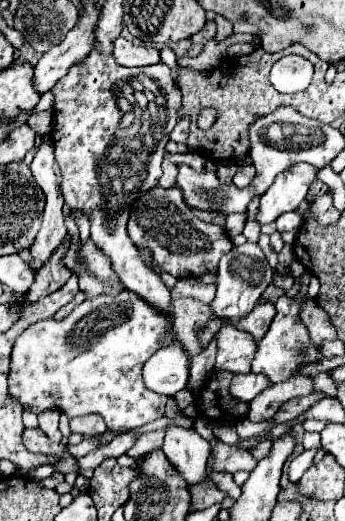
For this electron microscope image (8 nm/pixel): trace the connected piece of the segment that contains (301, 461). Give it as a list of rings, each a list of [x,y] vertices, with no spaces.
[[[304,451],[302,455],[298,455],[298,457],[290,463],[290,471],[288,471],[290,481],[294,481],[294,483],[298,483],[298,481],[300,481],[302,473],[312,465],[314,455],[316,455],[316,451]]]

